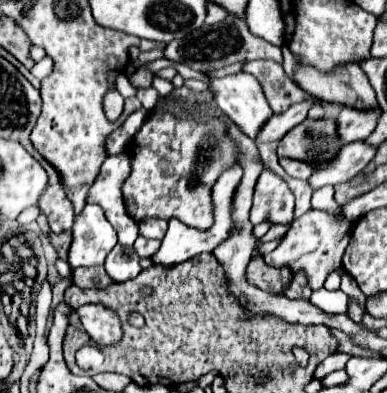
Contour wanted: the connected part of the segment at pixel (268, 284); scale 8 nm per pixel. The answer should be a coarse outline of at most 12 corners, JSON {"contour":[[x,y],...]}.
{"contour":[[257,257],[247,273],[253,285],[273,295],[291,283],[289,269],[273,269]]}

